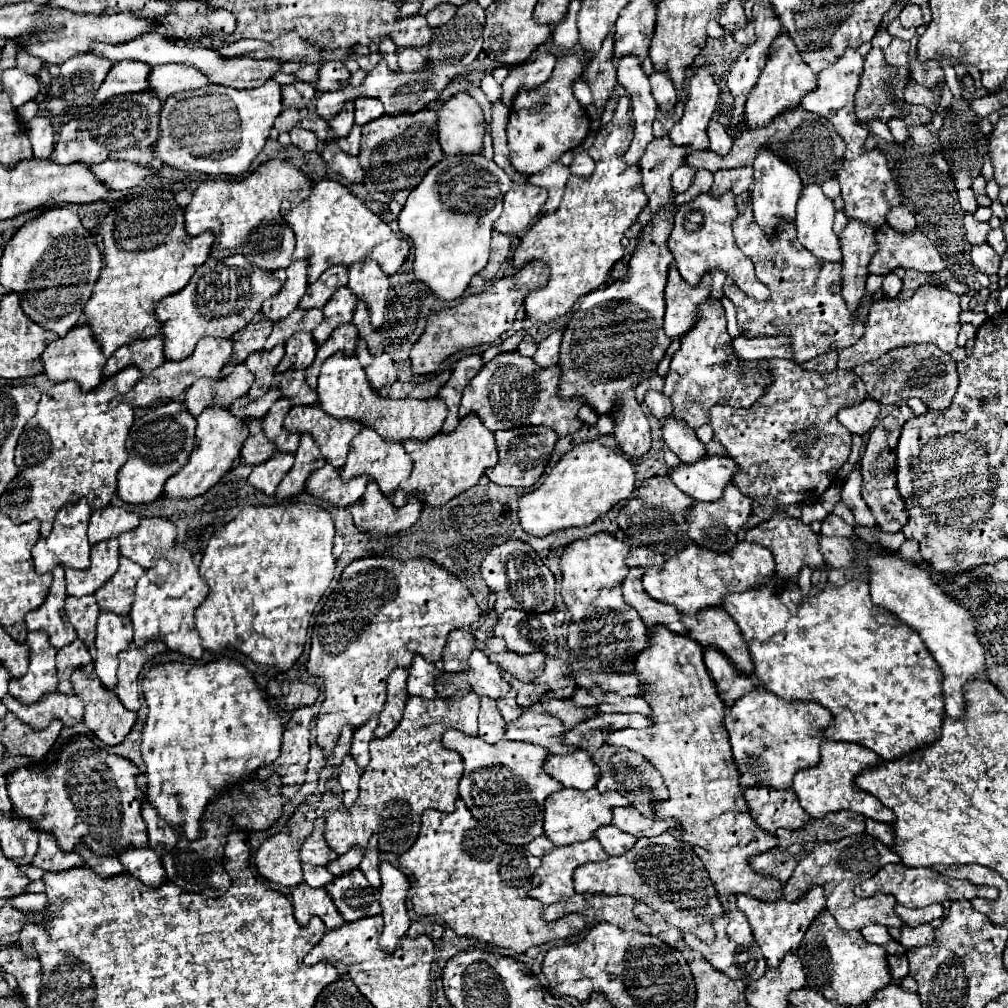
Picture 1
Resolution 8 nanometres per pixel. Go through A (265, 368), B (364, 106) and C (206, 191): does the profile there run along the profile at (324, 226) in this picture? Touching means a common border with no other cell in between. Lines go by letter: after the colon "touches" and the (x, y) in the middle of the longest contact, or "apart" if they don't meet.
A: apart
B: apart
C: touches (287, 223)

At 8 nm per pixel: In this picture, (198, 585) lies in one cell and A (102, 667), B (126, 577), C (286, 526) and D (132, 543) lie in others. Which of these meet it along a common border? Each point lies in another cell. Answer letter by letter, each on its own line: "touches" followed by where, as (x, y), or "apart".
A: touches (132, 627)
B: touches (133, 592)
C: touches (198, 608)
D: touches (159, 555)

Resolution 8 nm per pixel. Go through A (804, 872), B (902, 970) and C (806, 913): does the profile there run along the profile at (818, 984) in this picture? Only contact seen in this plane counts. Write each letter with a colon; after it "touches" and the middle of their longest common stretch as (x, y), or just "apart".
A: touches (838, 924)
B: touches (888, 968)
C: touches (808, 929)

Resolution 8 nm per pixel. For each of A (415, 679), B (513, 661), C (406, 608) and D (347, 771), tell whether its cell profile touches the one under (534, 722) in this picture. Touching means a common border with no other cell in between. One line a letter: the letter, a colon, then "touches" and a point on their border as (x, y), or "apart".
A: apart
B: apart
C: apart
D: apart

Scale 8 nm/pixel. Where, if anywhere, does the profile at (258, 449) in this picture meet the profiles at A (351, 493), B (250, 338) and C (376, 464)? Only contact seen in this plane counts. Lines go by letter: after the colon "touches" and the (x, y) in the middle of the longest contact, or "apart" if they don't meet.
A: apart
B: apart
C: apart

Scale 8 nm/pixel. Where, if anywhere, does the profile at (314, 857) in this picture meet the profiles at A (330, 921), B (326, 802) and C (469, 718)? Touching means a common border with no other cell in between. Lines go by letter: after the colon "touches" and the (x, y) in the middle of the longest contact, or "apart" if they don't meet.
A: apart
B: touches (308, 837)
C: touches (326, 840)

